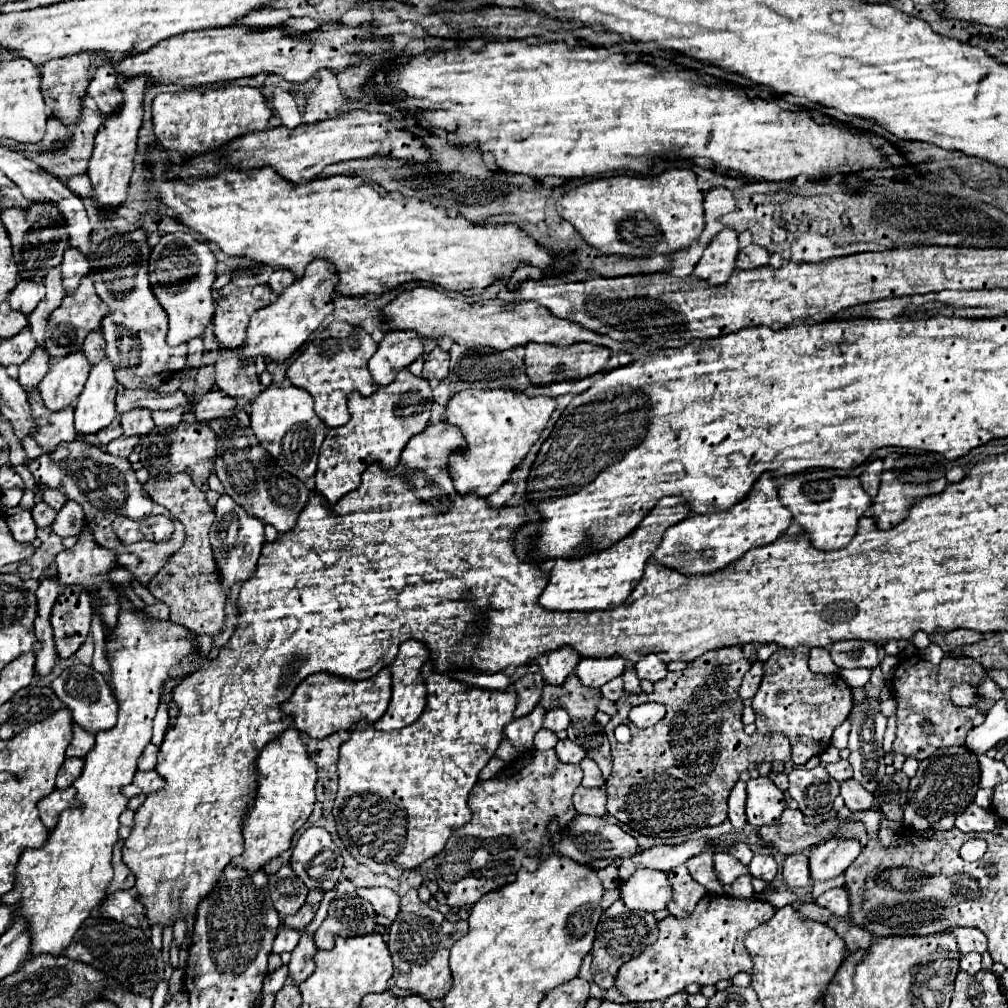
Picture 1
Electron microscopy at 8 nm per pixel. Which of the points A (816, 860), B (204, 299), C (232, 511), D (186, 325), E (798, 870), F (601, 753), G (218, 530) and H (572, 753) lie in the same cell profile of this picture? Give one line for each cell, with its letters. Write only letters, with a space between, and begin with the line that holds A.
A
B D
C G
E
F
H

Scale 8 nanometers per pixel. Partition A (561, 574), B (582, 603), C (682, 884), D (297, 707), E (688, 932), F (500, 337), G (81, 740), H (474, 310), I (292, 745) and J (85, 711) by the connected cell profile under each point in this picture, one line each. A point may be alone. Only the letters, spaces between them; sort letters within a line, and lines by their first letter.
A B
C
D
E
F H
G
I
J

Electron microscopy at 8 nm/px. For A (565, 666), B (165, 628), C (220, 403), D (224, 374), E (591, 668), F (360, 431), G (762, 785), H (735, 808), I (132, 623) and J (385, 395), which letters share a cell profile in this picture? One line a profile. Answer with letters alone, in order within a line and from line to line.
A
B I
C
D
E
F J
G
H

